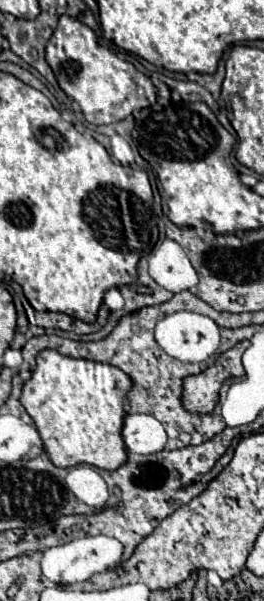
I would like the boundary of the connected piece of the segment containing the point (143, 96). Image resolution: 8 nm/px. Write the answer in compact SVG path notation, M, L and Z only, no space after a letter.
M59 17L59 25L47 43L45 57L59 81L59 87L69 99L79 103L85 119L93 125L123 121L135 109L149 107L155 101L155 87L151 79L139 73L131 63L101 47L97 43L97 35L75 17Z

